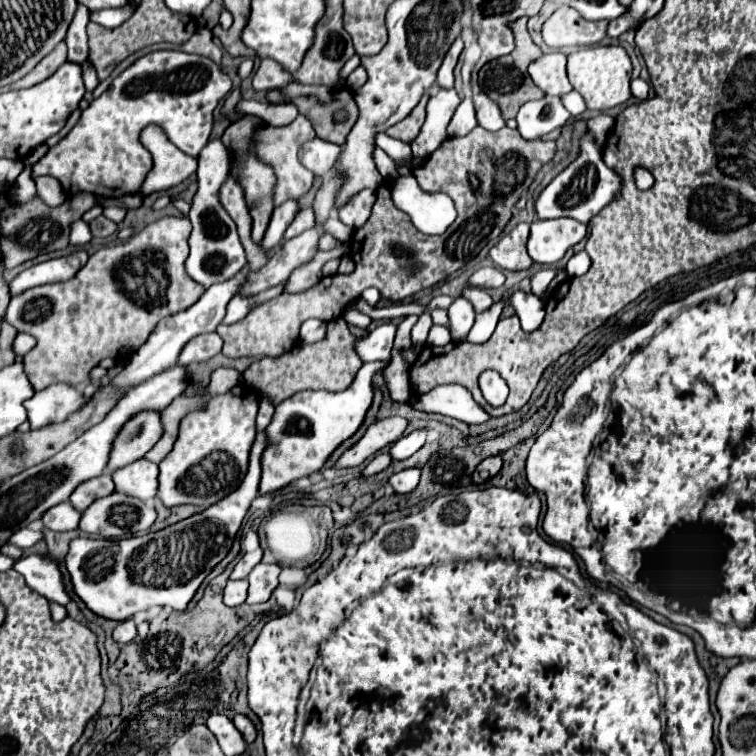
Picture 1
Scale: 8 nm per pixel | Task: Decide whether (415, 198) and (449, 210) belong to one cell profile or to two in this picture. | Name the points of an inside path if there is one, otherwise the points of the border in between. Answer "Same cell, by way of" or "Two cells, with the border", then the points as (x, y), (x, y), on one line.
Same cell, by way of (432, 212)

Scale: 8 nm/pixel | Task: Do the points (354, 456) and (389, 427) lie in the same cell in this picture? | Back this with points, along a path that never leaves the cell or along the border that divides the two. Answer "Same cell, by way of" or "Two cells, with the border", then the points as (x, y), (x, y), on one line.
Same cell, by way of (373, 442)

